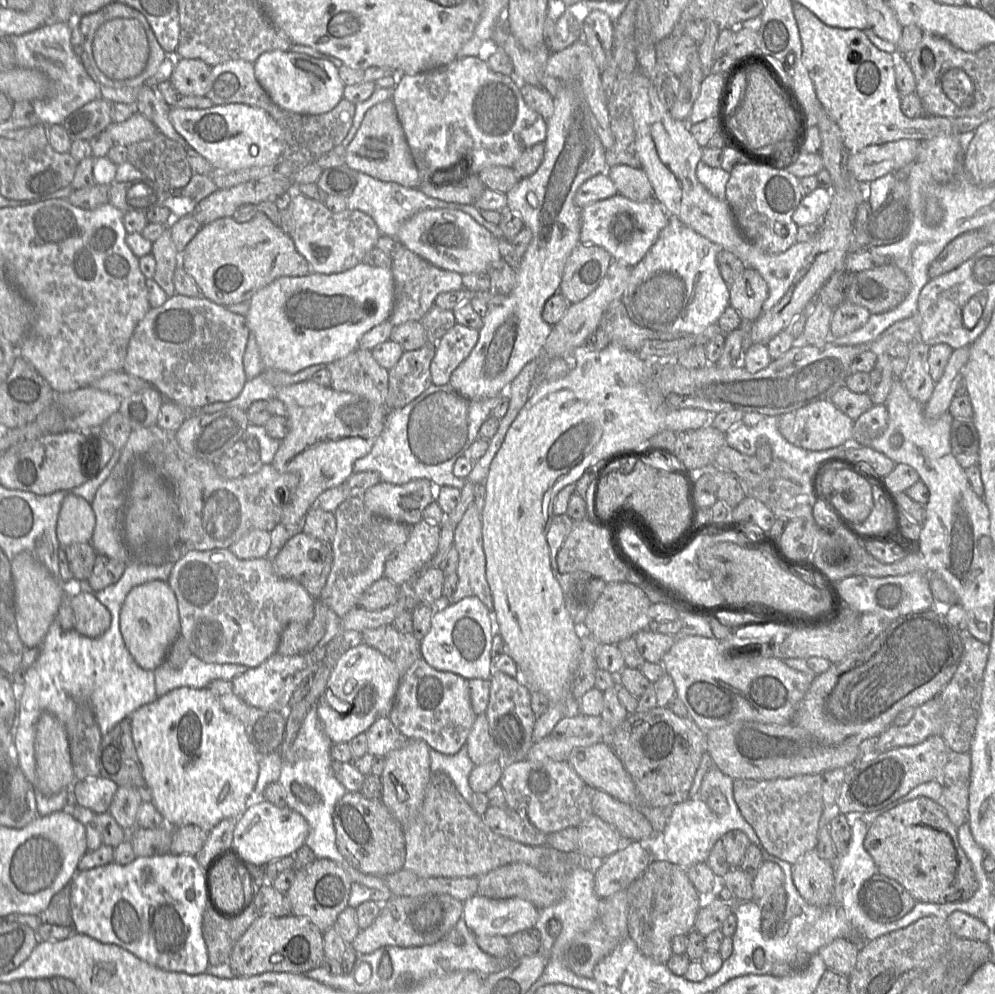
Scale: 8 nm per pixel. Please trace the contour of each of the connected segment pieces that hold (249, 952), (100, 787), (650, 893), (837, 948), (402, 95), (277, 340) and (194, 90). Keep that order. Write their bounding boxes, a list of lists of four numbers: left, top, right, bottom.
[[230,915,323,977],[72,777,118,814],[626,861,704,964],[819,938,860,977],[391,57,547,180],[244,262,394,373],[169,58,211,96]]

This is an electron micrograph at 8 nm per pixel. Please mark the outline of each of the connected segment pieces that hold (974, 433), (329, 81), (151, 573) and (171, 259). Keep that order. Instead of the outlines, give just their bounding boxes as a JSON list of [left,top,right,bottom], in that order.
[[950,419,979,468],[254,50,345,115],[12,562,174,816],[151,226,180,297]]

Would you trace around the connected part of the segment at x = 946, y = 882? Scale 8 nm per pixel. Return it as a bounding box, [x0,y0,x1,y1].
[864,797,978,902]

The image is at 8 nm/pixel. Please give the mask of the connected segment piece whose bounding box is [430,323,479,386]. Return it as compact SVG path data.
M456 323L437 342L430 363L432 383L449 383L453 371L469 356L479 338L479 330Z

